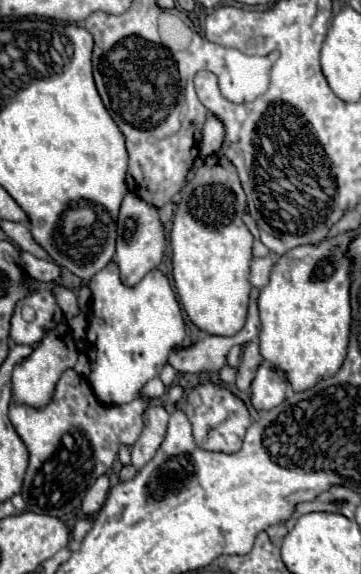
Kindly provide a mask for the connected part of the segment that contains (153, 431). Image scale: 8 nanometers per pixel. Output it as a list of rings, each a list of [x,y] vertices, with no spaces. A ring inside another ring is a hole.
[[[149,404],[143,412],[143,432],[133,446],[131,462],[119,470],[119,480],[131,480],[155,456],[169,424],[169,412],[159,404]]]

